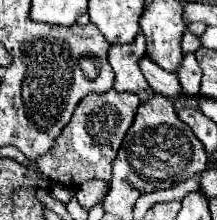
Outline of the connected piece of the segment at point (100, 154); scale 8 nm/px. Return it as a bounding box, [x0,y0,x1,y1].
[36,90,138,184]

